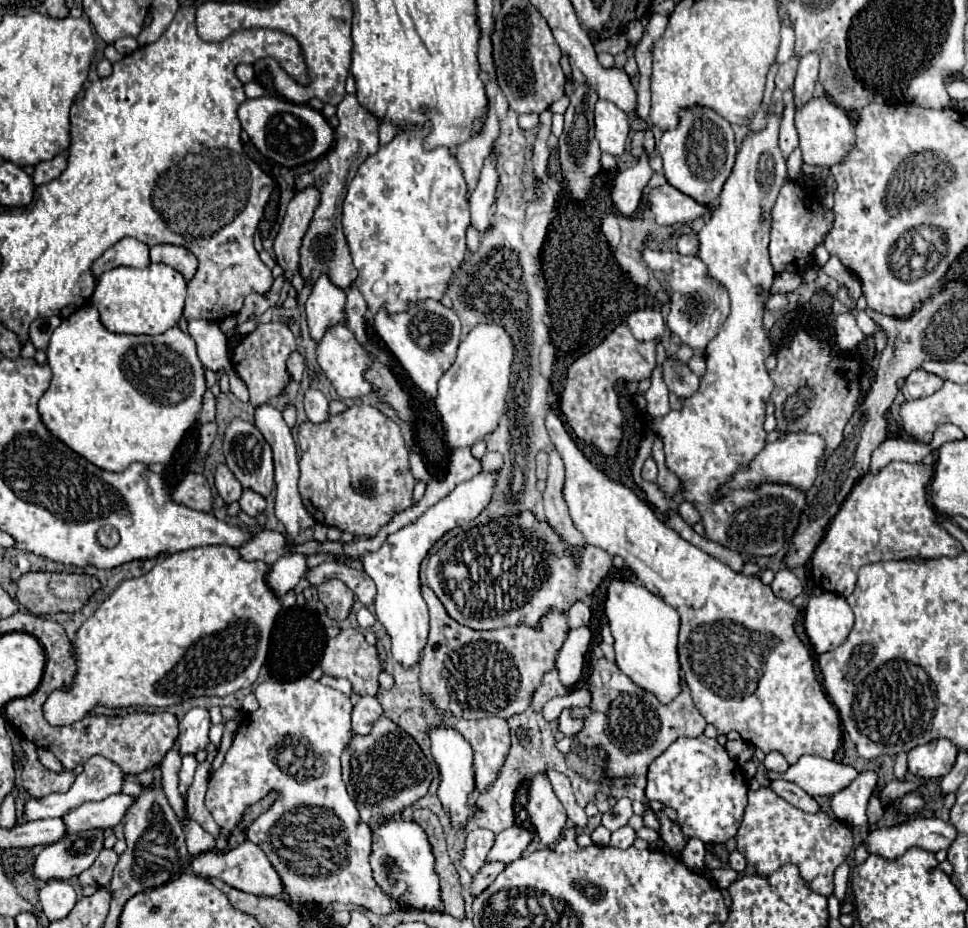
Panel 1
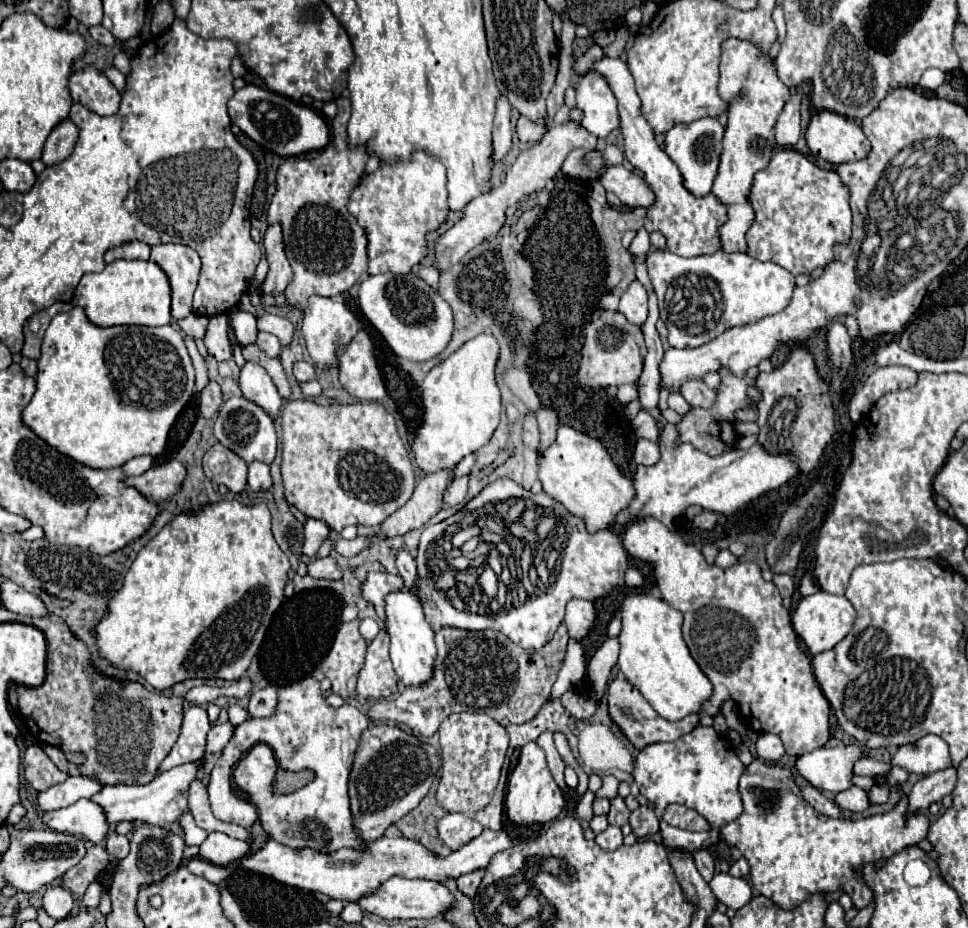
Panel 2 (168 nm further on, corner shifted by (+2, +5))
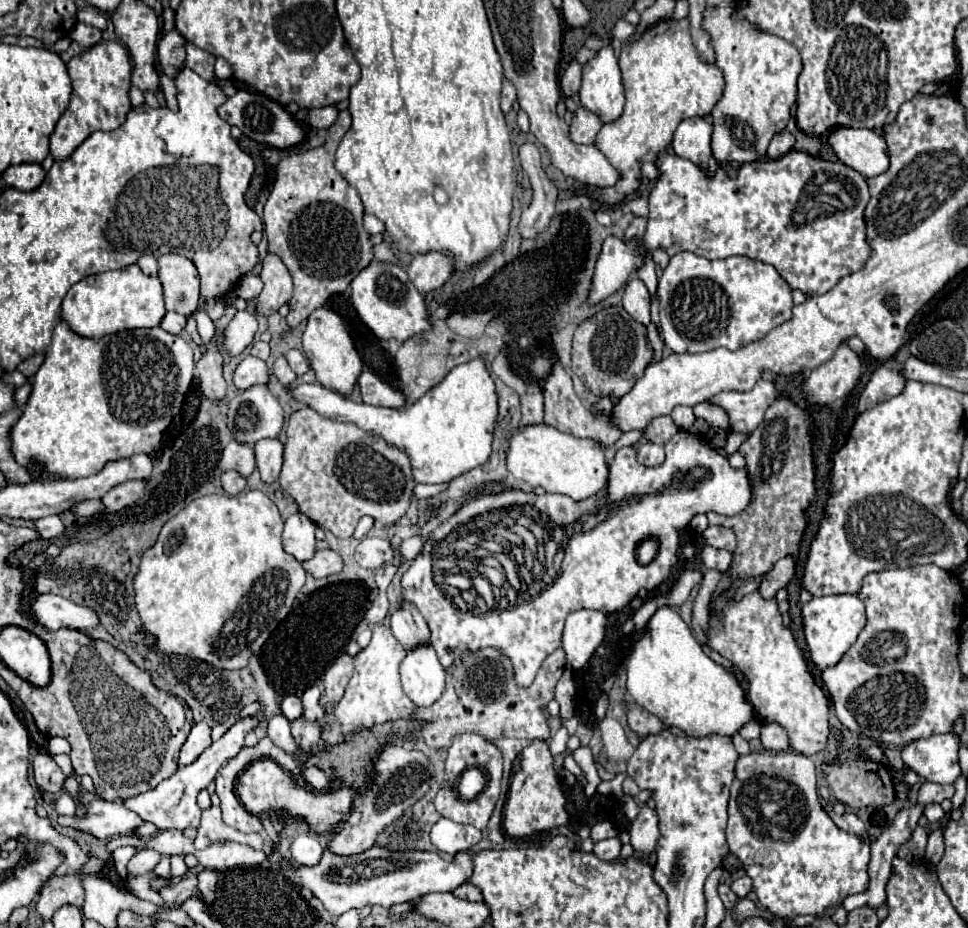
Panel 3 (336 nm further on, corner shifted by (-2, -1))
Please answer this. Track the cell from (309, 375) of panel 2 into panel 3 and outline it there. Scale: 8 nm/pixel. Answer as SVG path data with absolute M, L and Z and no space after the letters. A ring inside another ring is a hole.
M290 349L288 353L286 353L286 359L288 359L288 365L292 367L292 371L296 373L296 375L304 375L308 369L310 369L310 365L308 365L308 359L302 355L302 351L298 351L298 349Z

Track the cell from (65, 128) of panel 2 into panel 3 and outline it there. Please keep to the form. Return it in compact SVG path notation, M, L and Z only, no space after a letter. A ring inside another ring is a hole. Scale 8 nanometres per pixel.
M100 41L98 45L90 47L88 51L76 55L68 63L68 75L72 79L72 97L70 105L64 111L64 115L58 119L58 125L54 133L50 135L50 153L54 159L66 159L72 155L72 151L94 131L112 131L118 129L128 111L130 105L130 75L132 75L132 63L128 49L114 41Z

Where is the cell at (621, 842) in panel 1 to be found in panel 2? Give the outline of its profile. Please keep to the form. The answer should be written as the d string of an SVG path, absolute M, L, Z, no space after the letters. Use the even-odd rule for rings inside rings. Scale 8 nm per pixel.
M610 825L604 833L596 835L596 843L598 843L602 849L606 849L606 851L618 849L618 847L622 845L622 839L624 839L624 835L622 835L620 827L614 827L614 825Z

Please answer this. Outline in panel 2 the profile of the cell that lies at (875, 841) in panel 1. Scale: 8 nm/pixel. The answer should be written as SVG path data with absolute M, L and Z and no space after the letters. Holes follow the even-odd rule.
M752 761L750 767L740 777L740 795L742 795L744 811L736 821L722 827L722 839L728 845L738 847L738 851L750 863L750 879L752 879L754 889L760 895L774 901L774 905L778 905L782 909L792 909L792 907L800 905L812 893L818 893L818 891L832 893L838 889L844 889L850 895L856 909L864 909L872 901L872 891L864 885L862 875L852 873L852 867L862 869L870 861L878 861L882 857L892 857L892 855L900 853L904 847L916 845L928 837L930 819L920 813L910 813L908 799L901 786L898 786L898 791L901 794L900 803L884 815L872 815L872 817L866 817L860 821L832 819L832 817L826 817L826 815L814 811L802 799L798 785L794 783L794 779L790 777L790 773L786 769L770 767L760 761Z

